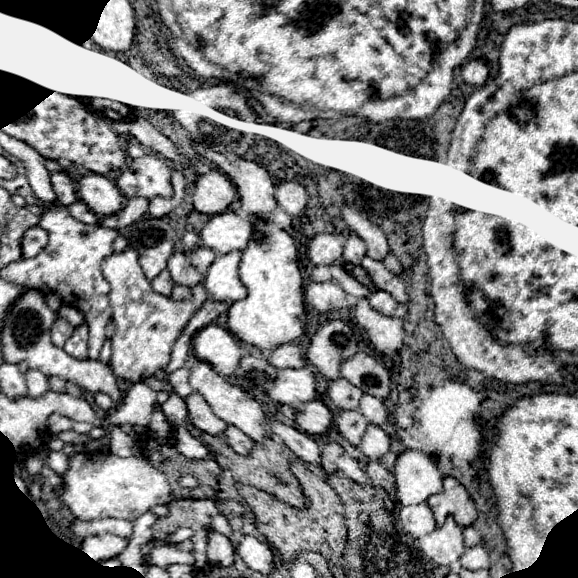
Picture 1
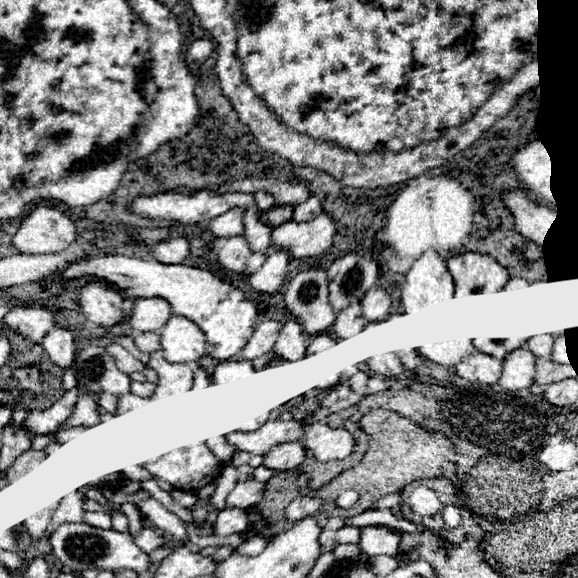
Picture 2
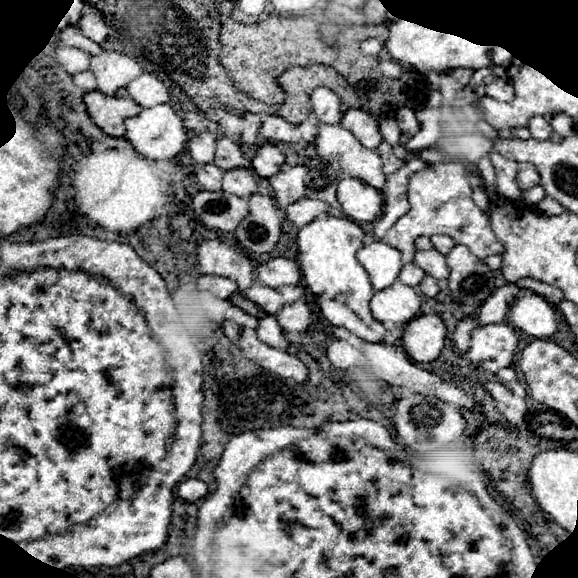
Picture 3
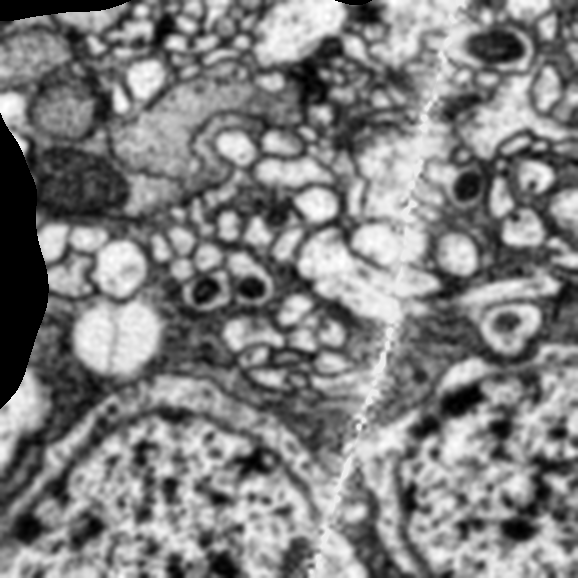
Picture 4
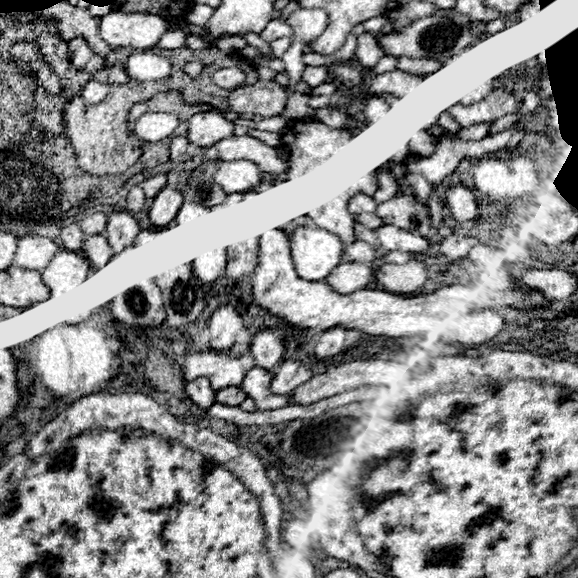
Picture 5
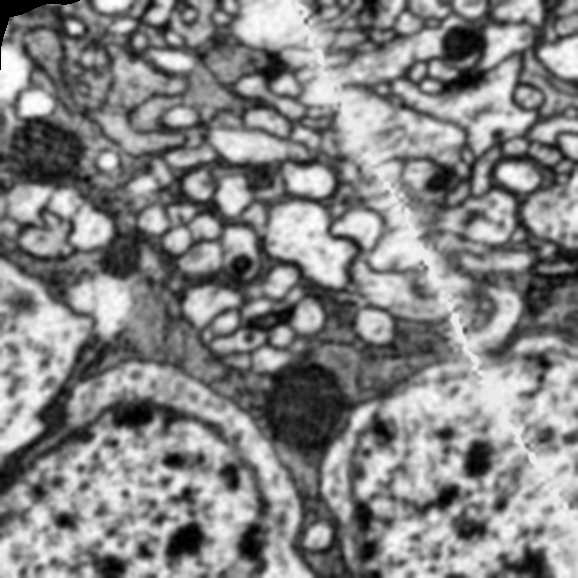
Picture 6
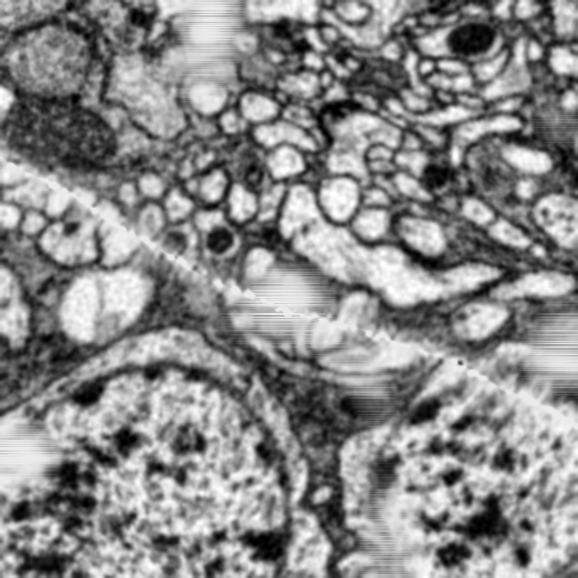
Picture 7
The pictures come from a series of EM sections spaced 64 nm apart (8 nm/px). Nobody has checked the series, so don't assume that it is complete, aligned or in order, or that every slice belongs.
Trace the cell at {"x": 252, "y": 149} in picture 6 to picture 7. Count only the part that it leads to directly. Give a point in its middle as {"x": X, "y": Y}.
{"x": 279, "y": 133}

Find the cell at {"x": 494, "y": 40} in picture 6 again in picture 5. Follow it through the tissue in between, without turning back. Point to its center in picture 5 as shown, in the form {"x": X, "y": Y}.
{"x": 508, "y": 1}

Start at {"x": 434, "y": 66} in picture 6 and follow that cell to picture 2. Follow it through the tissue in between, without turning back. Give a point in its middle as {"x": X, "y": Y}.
{"x": 148, "y": 538}

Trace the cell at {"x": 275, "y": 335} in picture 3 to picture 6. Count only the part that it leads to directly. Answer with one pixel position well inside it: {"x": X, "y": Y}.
{"x": 282, "y": 336}

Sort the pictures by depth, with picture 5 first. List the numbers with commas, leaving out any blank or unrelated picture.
5, 7, 2, 4, 3, 1, 6

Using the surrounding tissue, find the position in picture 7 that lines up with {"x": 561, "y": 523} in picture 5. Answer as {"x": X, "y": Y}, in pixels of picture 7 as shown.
{"x": 555, "y": 535}

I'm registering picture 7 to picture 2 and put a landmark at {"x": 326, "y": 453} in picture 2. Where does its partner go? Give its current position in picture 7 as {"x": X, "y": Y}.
{"x": 218, "y": 94}

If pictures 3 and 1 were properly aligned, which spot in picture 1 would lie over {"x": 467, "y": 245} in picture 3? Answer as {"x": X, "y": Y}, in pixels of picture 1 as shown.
{"x": 140, "y": 275}

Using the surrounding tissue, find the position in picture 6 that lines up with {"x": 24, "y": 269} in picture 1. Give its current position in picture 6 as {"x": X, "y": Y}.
{"x": 513, "y": 70}

